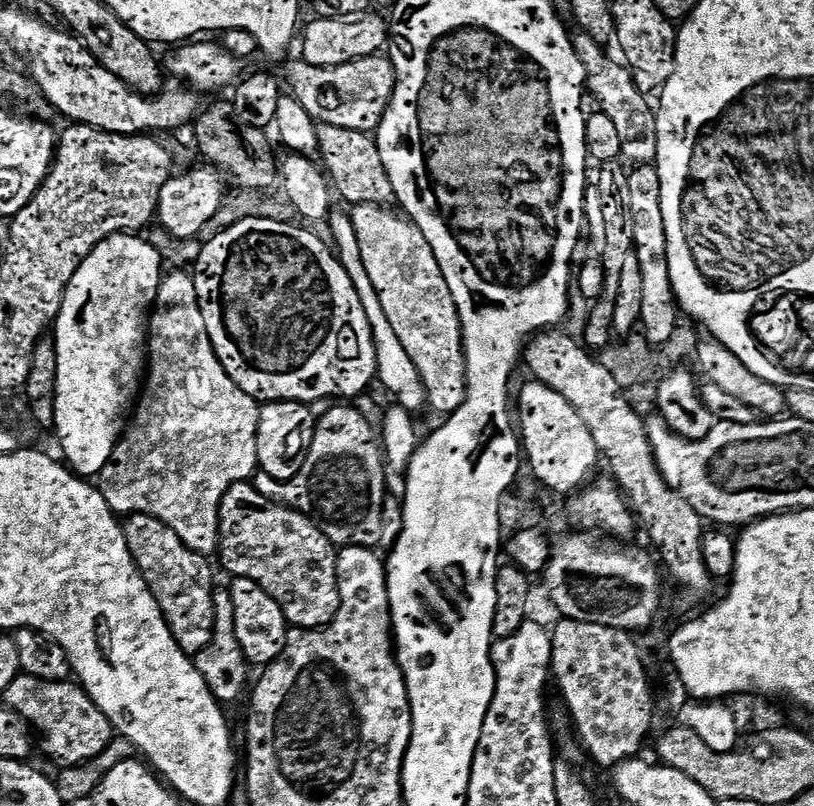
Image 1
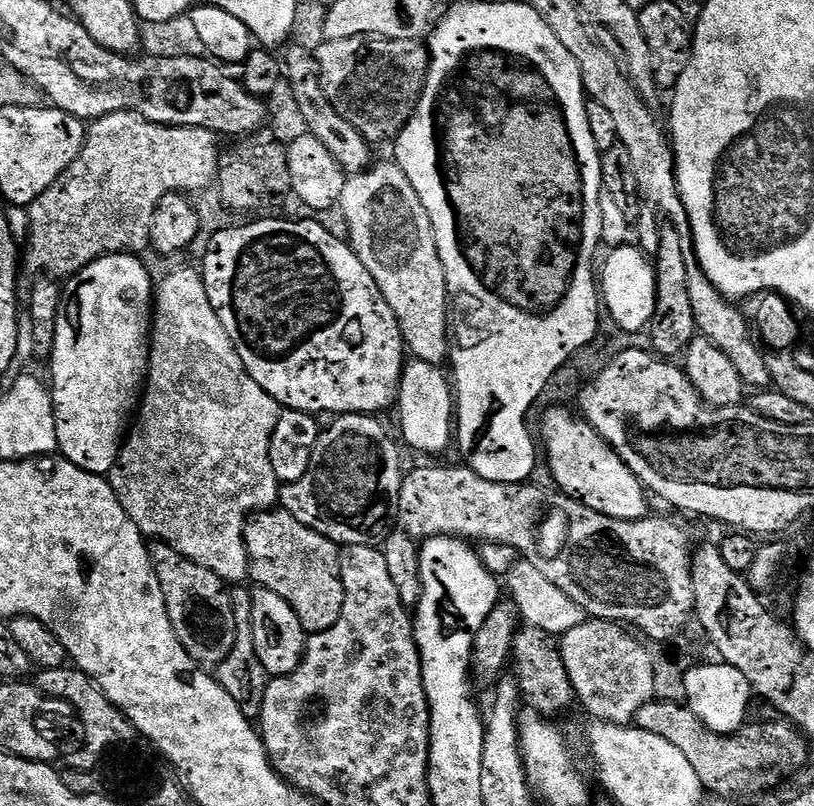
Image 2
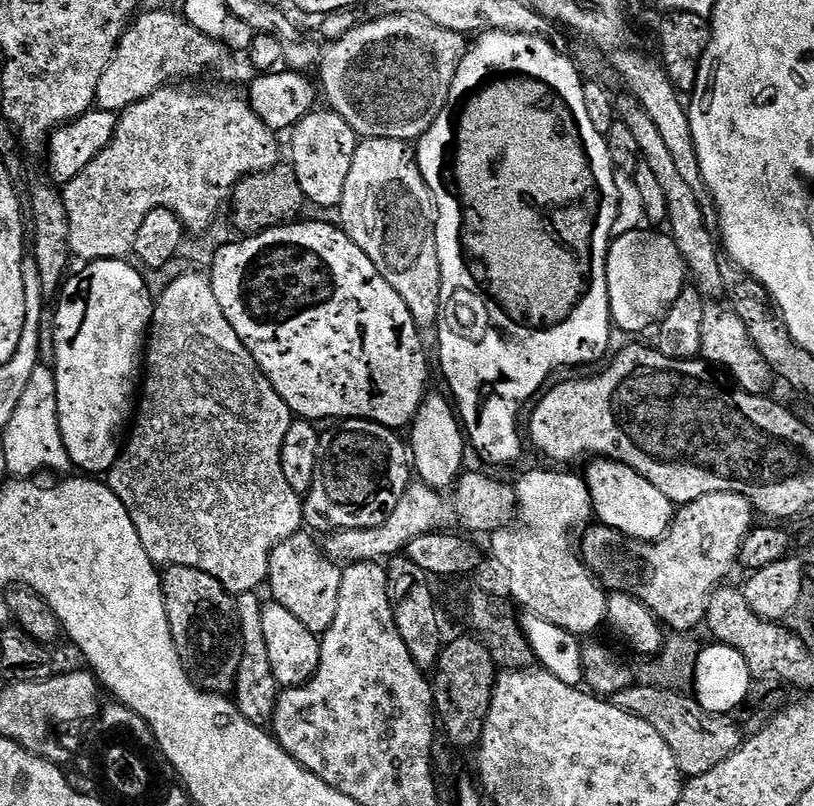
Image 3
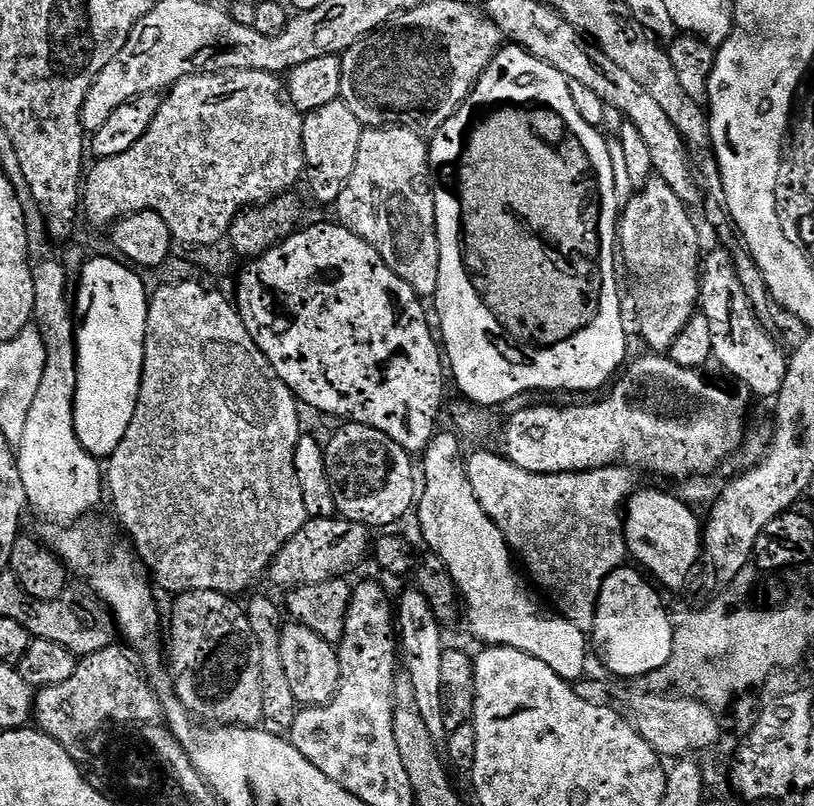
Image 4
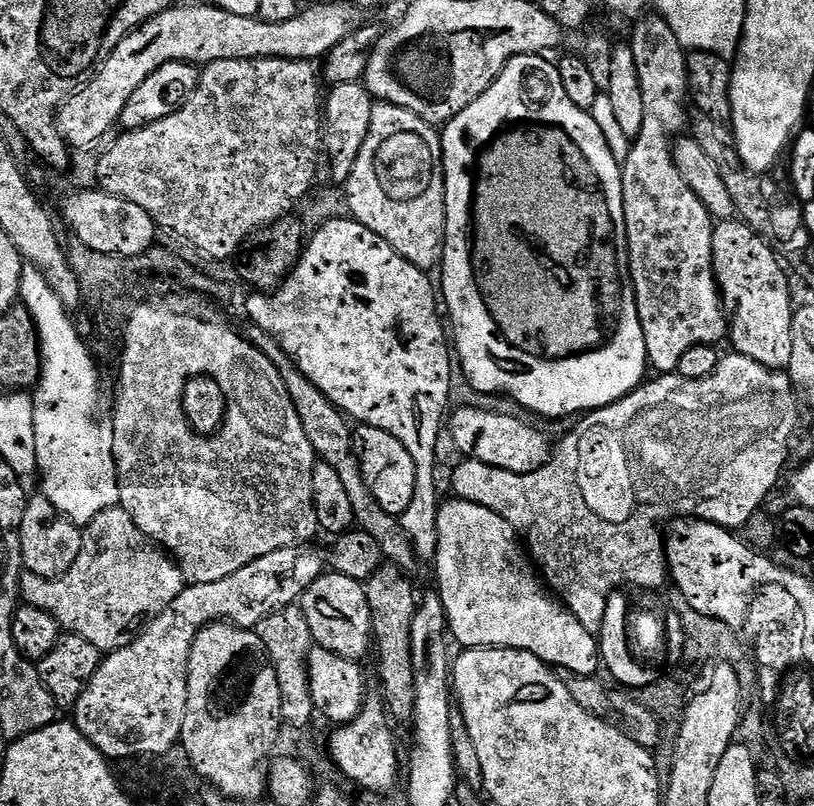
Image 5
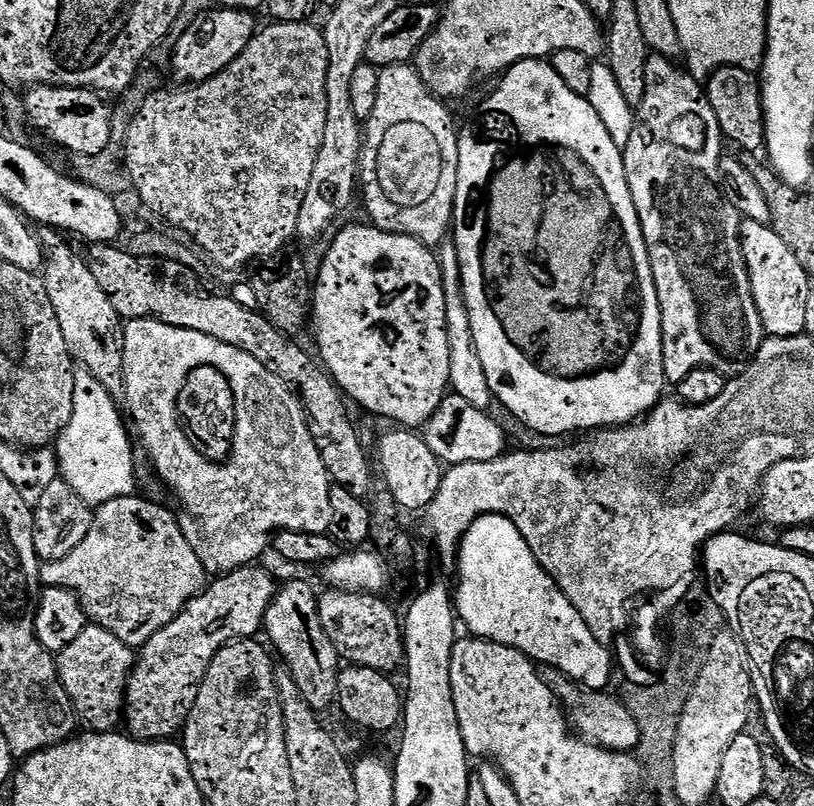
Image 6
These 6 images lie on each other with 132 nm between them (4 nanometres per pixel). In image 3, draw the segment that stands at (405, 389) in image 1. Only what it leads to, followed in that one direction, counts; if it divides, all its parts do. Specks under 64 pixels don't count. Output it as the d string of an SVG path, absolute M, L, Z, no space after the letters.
M435 394L425 396L420 413L410 425L410 433L412 432L410 456L414 461L415 471L423 483L437 490L451 489L465 467L463 464L466 433L455 407L450 403L449 397L444 396L435 396Z

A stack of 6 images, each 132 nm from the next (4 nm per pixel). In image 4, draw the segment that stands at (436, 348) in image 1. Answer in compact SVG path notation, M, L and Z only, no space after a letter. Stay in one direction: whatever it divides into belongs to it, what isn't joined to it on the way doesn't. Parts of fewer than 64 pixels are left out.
M369 128L362 134L362 142L358 142L358 162L354 166L354 174L350 174L350 182L342 190L342 194L336 200L334 211L337 212L339 223L343 224L358 238L362 238L402 278L421 298L435 297L438 290L438 274L440 273L440 247L438 246L438 234L436 233L436 194L434 191L434 176L428 166L428 146L429 141L421 133L410 130L409 128Z

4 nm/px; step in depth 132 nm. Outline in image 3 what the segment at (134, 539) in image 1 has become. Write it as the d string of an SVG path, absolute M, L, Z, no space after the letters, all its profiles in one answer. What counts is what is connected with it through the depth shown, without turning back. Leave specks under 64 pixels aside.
M190 566L167 569L162 583L170 634L188 677L205 692L231 693L244 658L240 615L233 593L226 591L218 578Z

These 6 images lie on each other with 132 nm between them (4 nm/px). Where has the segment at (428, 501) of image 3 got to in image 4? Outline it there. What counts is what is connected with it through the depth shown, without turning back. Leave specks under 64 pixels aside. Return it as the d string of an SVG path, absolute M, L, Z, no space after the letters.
M309 518L282 546L280 553L273 558L266 573L283 590L299 588L301 584L317 584L327 580L339 580L347 577L351 568L356 568L364 559L369 559L374 540L365 524L353 520L333 518L330 520L313 520Z

